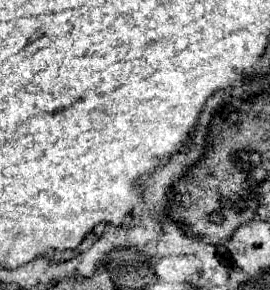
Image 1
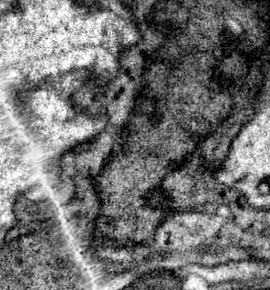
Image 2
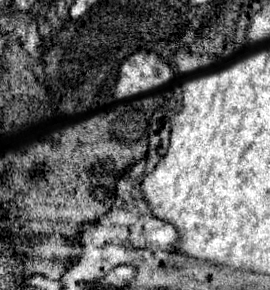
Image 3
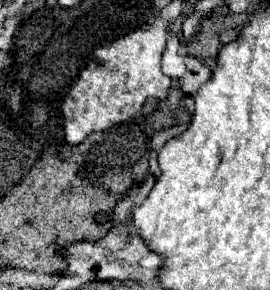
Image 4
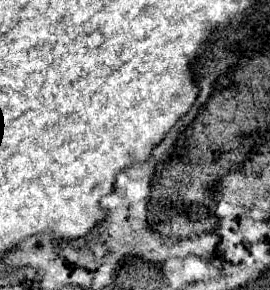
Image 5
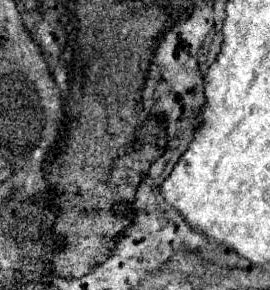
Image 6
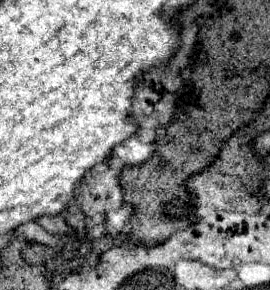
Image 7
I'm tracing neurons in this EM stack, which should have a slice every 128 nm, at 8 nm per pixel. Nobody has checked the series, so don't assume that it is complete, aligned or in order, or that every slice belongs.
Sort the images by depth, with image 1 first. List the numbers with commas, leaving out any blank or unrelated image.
1, 5, 7, 2, 6, 3, 4

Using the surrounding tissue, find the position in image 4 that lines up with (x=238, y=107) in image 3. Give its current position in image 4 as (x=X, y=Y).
(x=245, y=123)

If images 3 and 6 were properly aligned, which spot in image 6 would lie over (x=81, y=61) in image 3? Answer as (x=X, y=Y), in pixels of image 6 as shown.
(x=74, y=46)

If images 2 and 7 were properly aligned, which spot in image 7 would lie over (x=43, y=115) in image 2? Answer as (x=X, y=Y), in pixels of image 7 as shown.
(x=46, y=120)

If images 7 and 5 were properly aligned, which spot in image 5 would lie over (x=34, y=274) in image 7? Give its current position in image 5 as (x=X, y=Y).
(x=34, y=274)

